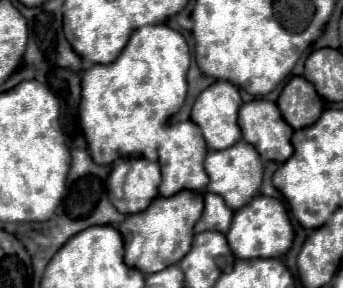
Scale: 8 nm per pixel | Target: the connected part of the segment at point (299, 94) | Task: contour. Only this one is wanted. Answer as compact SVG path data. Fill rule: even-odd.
M292 77L278 97L278 107L292 129L302 129L320 117L324 99L304 77Z

